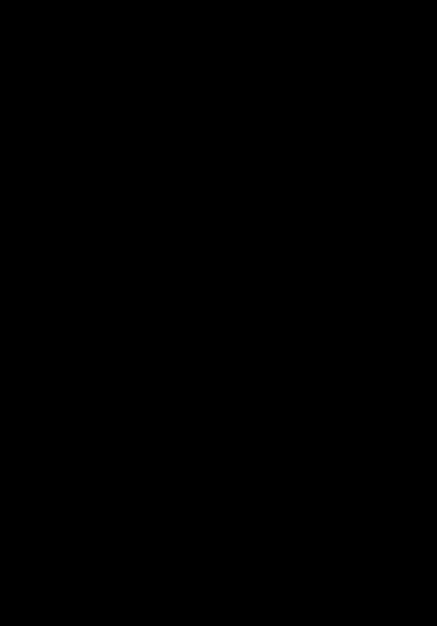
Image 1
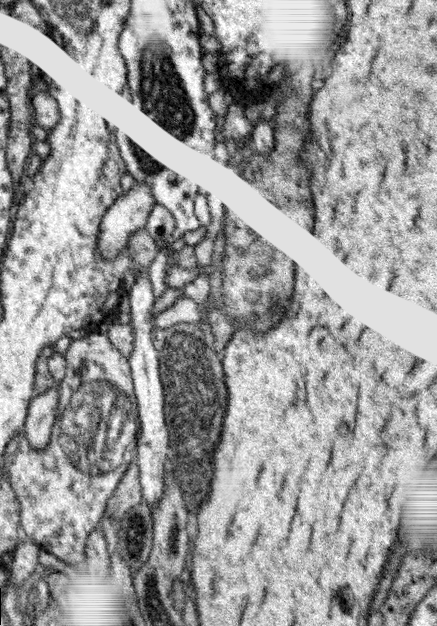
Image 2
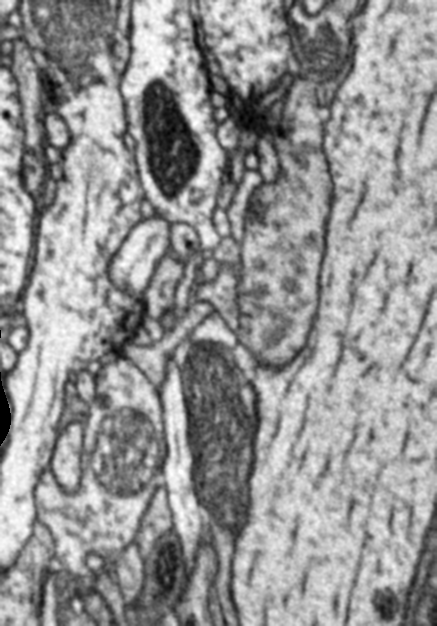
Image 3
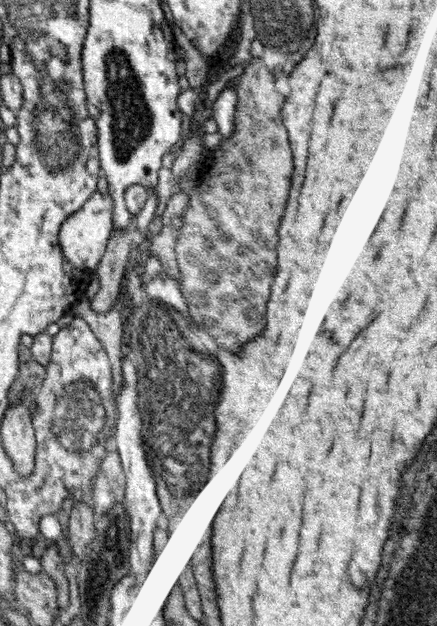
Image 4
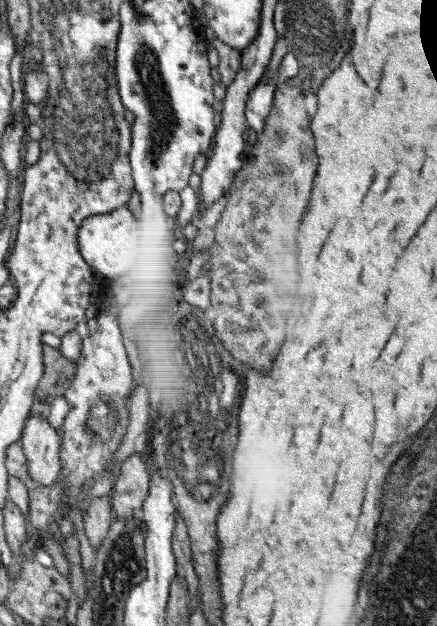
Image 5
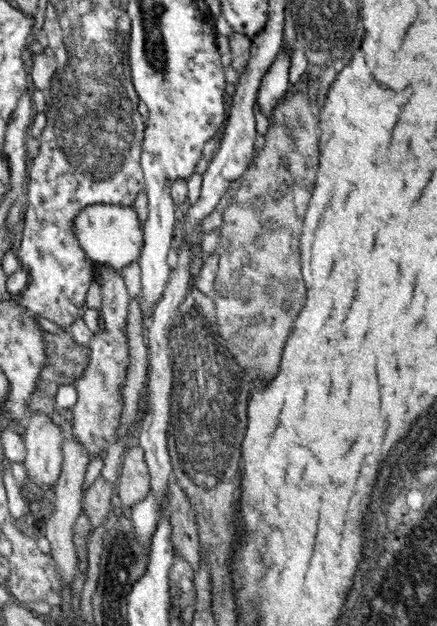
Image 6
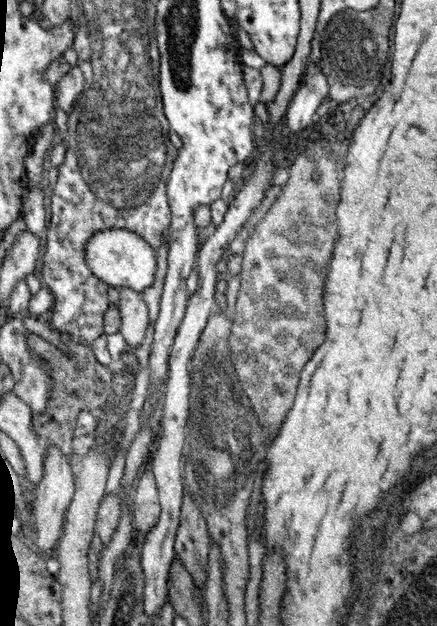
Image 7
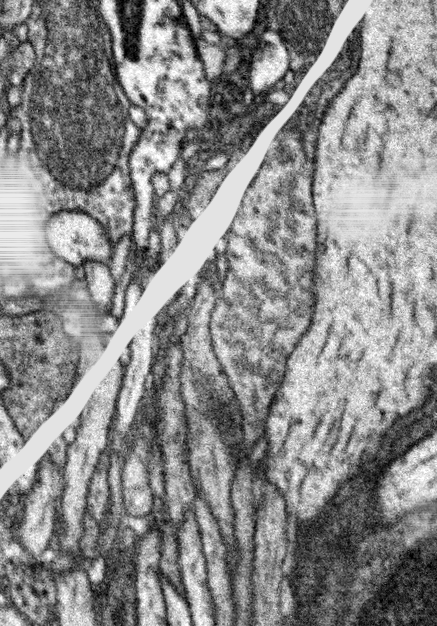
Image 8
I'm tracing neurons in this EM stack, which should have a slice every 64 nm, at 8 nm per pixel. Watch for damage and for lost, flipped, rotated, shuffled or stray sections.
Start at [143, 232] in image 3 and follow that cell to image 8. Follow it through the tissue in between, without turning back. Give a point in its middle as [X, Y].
[74, 236]

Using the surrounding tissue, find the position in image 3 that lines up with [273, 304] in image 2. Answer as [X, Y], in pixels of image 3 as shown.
[297, 319]

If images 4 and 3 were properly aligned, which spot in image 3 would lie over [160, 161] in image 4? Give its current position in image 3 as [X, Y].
[208, 198]

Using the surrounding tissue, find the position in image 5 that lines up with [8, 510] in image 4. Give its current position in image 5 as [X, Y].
[26, 509]

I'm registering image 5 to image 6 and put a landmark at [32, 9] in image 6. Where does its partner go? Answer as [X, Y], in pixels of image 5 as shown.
[21, 20]

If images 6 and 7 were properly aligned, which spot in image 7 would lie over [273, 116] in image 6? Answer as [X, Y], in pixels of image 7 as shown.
[299, 148]

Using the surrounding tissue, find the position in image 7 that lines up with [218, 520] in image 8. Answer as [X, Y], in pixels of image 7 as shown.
[227, 538]

